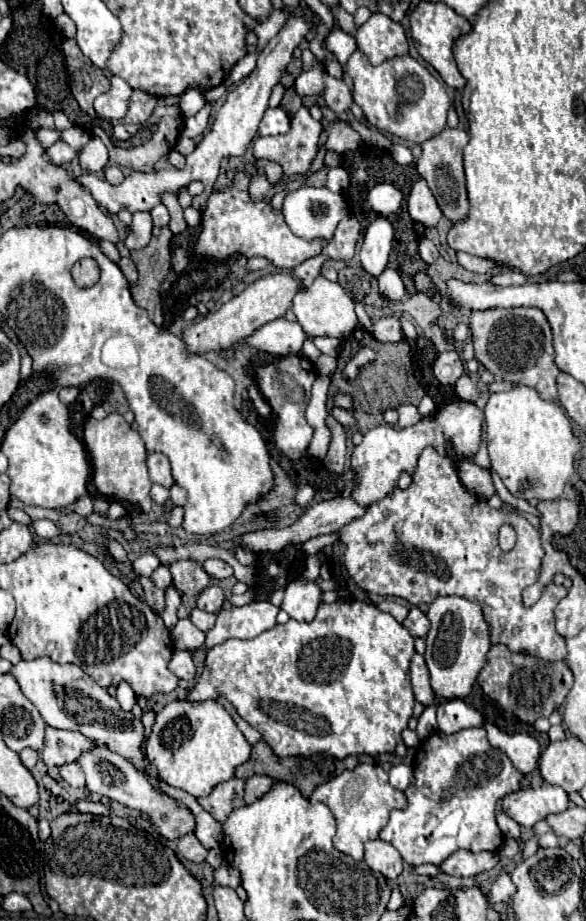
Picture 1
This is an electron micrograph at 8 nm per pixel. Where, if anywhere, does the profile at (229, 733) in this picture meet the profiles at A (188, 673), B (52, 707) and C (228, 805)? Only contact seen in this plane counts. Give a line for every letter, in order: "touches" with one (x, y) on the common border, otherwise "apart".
A: apart
B: touches (151, 764)
C: touches (214, 787)

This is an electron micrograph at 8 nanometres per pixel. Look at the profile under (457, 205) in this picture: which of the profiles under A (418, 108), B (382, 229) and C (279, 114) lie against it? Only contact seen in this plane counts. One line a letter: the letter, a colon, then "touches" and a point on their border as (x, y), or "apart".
A: touches (433, 135)
B: apart
C: apart

